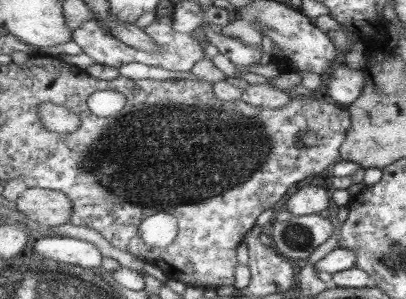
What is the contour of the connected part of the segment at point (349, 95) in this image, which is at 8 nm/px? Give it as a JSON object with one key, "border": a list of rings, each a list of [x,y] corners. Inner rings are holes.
{"border":[[[337,62],[324,89],[336,104],[348,107],[362,95],[365,85],[364,71],[349,69],[343,63]]]}

